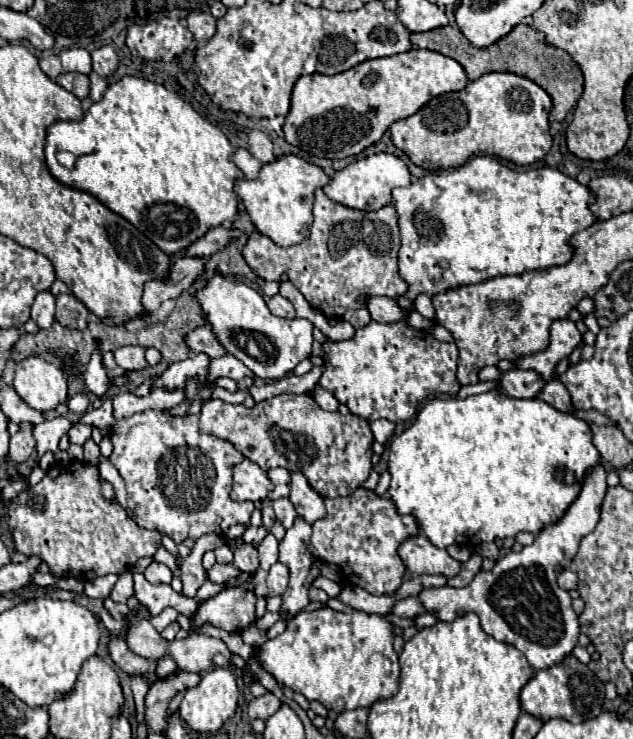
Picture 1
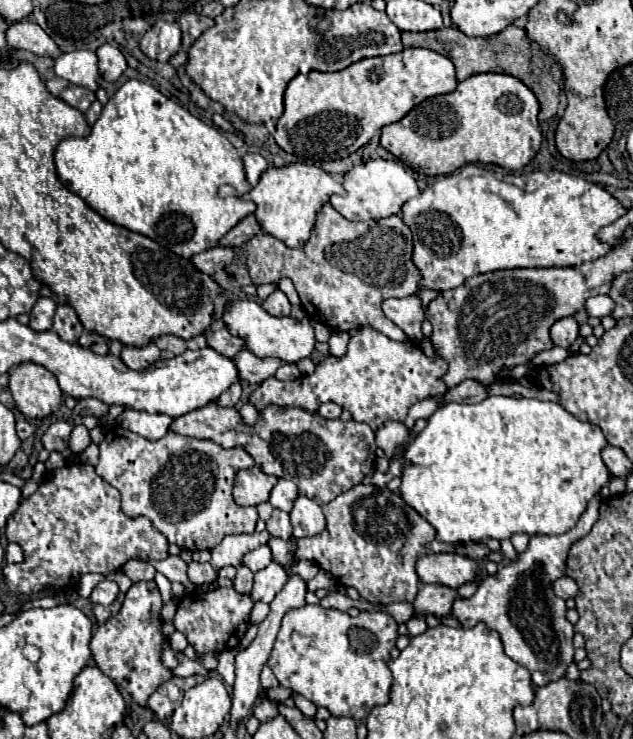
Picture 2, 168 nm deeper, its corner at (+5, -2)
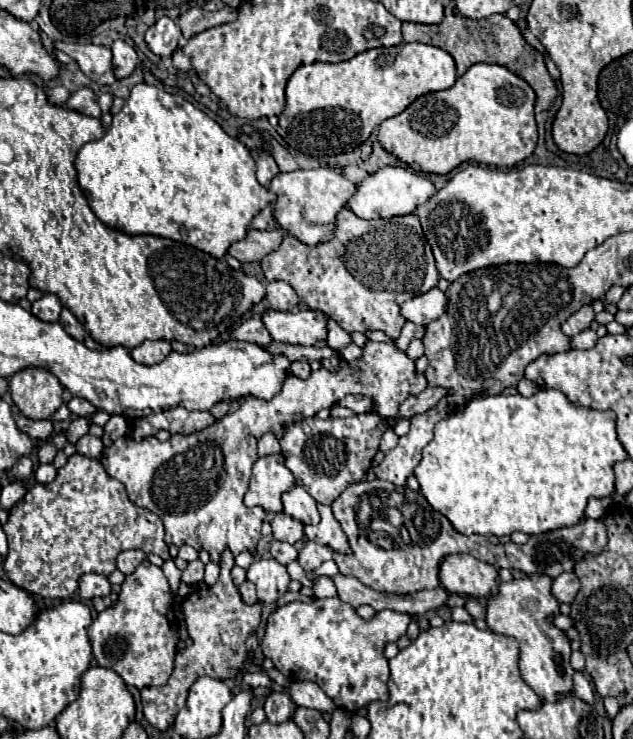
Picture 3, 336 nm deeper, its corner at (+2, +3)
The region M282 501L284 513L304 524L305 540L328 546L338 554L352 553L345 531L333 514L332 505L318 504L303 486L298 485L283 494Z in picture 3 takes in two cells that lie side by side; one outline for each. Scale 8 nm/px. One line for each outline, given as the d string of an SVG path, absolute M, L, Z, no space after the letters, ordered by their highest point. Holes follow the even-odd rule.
M295 485L292 490L282 496L284 513L304 525L316 525L321 520L318 503L315 498L303 488Z
M318 504L318 511L321 516L318 524L304 525L305 540L315 542L315 544L321 546L328 546L335 553L350 555L352 550L348 538L341 523L333 514L332 505Z

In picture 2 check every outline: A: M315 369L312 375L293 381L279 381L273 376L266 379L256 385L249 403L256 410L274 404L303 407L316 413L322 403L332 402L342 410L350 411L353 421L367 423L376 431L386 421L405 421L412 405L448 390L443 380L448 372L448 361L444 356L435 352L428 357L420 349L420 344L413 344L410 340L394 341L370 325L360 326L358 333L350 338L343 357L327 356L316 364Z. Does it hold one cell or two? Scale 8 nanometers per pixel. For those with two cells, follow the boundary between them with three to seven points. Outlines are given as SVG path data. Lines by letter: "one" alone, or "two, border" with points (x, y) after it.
A: one

